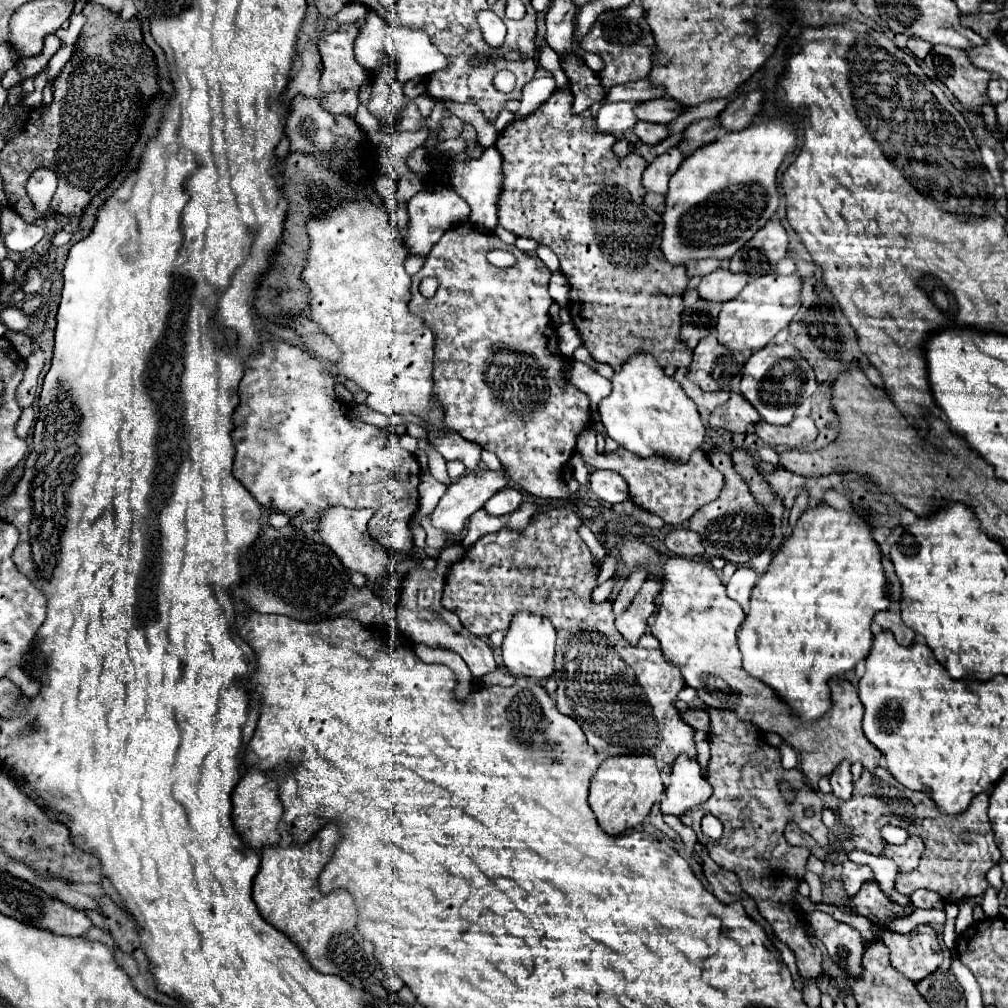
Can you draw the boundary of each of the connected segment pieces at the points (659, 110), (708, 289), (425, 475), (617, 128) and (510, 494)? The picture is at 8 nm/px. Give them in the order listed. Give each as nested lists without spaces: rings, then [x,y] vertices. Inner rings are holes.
[[[669,97],[655,99],[653,103],[639,103],[637,105],[637,115],[641,121],[661,123],[661,125],[667,125],[673,119],[677,119],[681,111],[683,111],[683,105],[669,99]]]
[[[717,269],[717,271],[713,271],[701,279],[697,291],[705,301],[725,303],[725,301],[733,299],[733,295],[737,295],[745,287],[745,283],[747,283],[745,273],[733,273],[729,269]]]
[[[423,469],[421,473],[421,483],[419,483],[419,515],[417,515],[417,521],[421,521],[423,515],[427,515],[427,511],[431,511],[439,499],[443,497],[447,485],[437,481],[429,469]]]
[[[603,103],[595,117],[597,129],[601,133],[611,133],[611,135],[633,129],[635,123],[639,121],[633,109],[635,109],[635,103]]]
[[[505,487],[501,489],[499,493],[495,493],[487,503],[485,503],[485,511],[489,515],[495,515],[495,517],[501,517],[501,515],[507,515],[507,513],[513,513],[515,509],[519,509],[523,501],[523,495],[519,489],[515,487]]]

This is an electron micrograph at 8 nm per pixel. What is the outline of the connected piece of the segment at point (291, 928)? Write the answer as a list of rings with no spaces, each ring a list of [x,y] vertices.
[[[325,825],[309,843],[289,843],[287,847],[267,847],[261,851],[261,869],[253,881],[253,901],[263,919],[285,933],[319,973],[341,977],[353,987],[363,987],[377,967],[373,945],[355,927],[357,909],[347,891],[321,895],[319,873],[329,863],[341,833],[337,825]]]

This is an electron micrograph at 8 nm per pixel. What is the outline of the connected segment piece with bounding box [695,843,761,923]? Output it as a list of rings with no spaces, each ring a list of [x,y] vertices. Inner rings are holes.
[[[699,843],[695,845],[695,853],[703,859],[703,873],[711,885],[711,893],[721,901],[721,903],[731,903],[731,901],[741,901],[747,915],[751,919],[755,919],[757,923],[761,923],[761,915],[755,909],[755,903],[749,899],[749,895],[745,895],[741,891],[741,885],[737,883],[737,875],[731,875],[729,871],[721,871],[721,867],[717,867],[715,861],[711,861],[711,857],[707,855],[705,847],[701,847]]]

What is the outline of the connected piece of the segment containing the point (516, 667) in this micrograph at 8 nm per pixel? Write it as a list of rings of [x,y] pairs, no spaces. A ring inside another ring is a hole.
[[[531,611],[513,613],[509,631],[503,639],[503,661],[511,675],[515,677],[533,677],[547,679],[553,675],[553,657],[555,657],[555,627],[543,615],[535,615]]]

